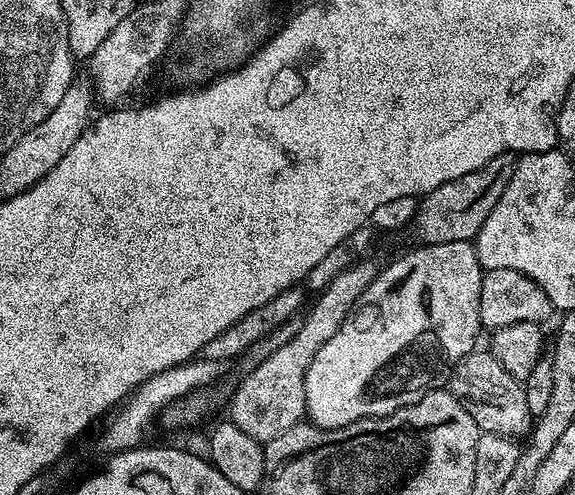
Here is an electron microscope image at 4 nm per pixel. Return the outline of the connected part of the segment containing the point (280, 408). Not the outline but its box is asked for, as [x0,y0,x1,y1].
[229,261,377,444]

